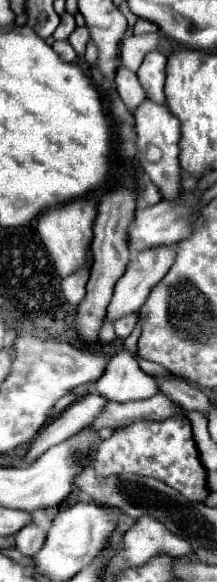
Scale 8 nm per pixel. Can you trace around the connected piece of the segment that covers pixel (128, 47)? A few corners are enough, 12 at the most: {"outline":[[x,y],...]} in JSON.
{"outline":[[159,31],[127,35],[121,41],[123,67],[137,71],[157,51]]}

